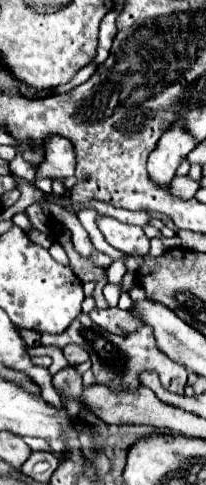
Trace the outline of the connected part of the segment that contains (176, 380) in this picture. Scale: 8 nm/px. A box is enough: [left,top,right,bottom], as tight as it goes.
[41,312,187,392]

